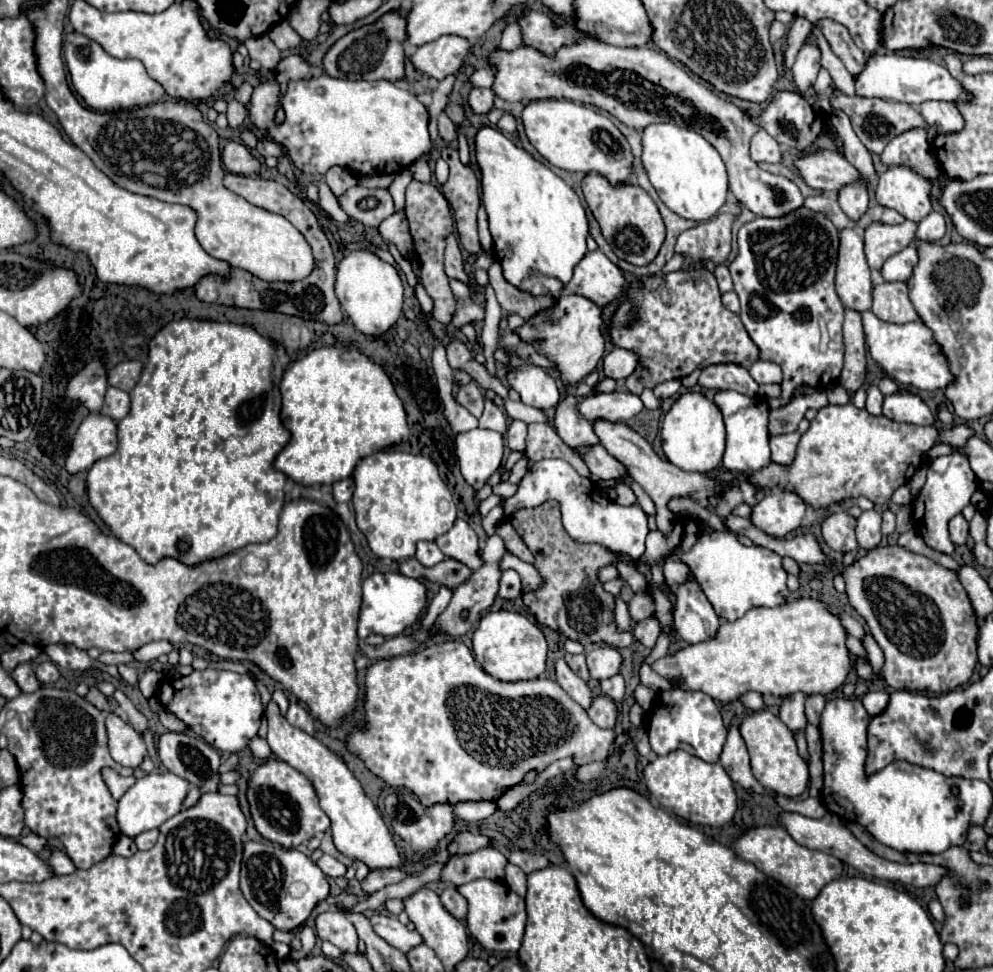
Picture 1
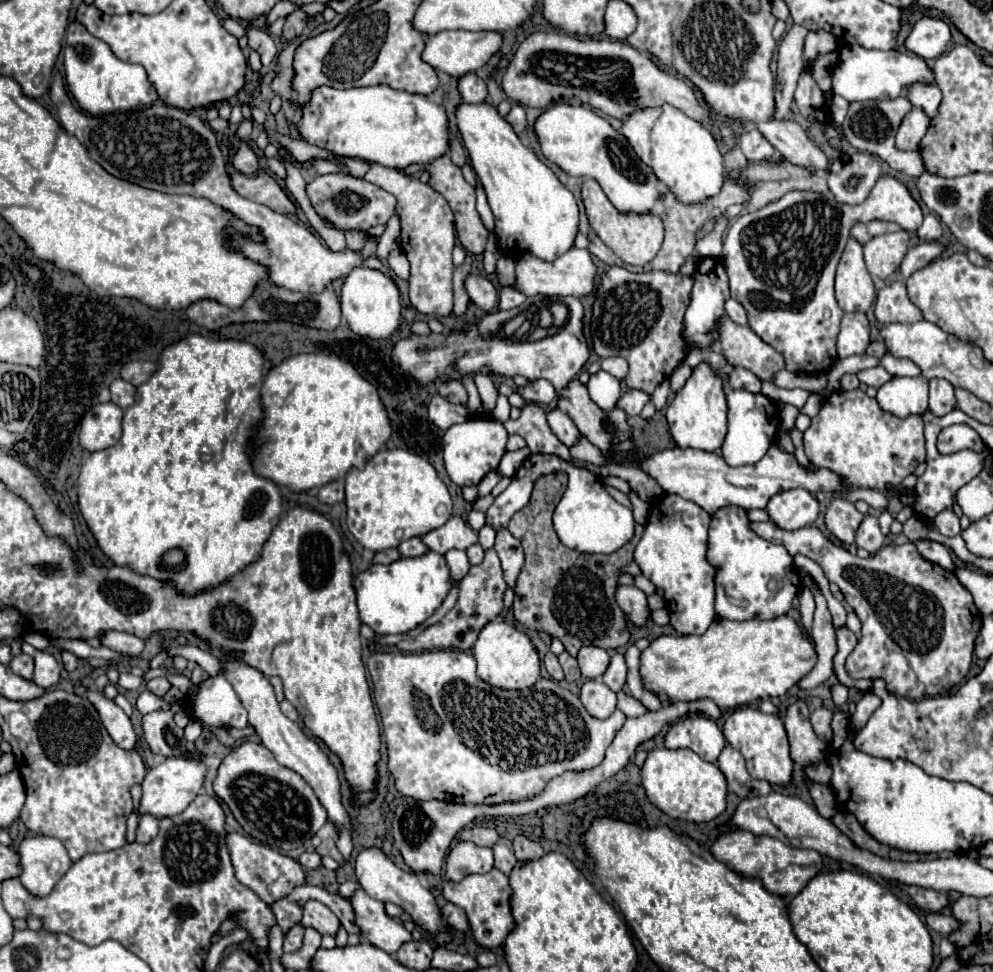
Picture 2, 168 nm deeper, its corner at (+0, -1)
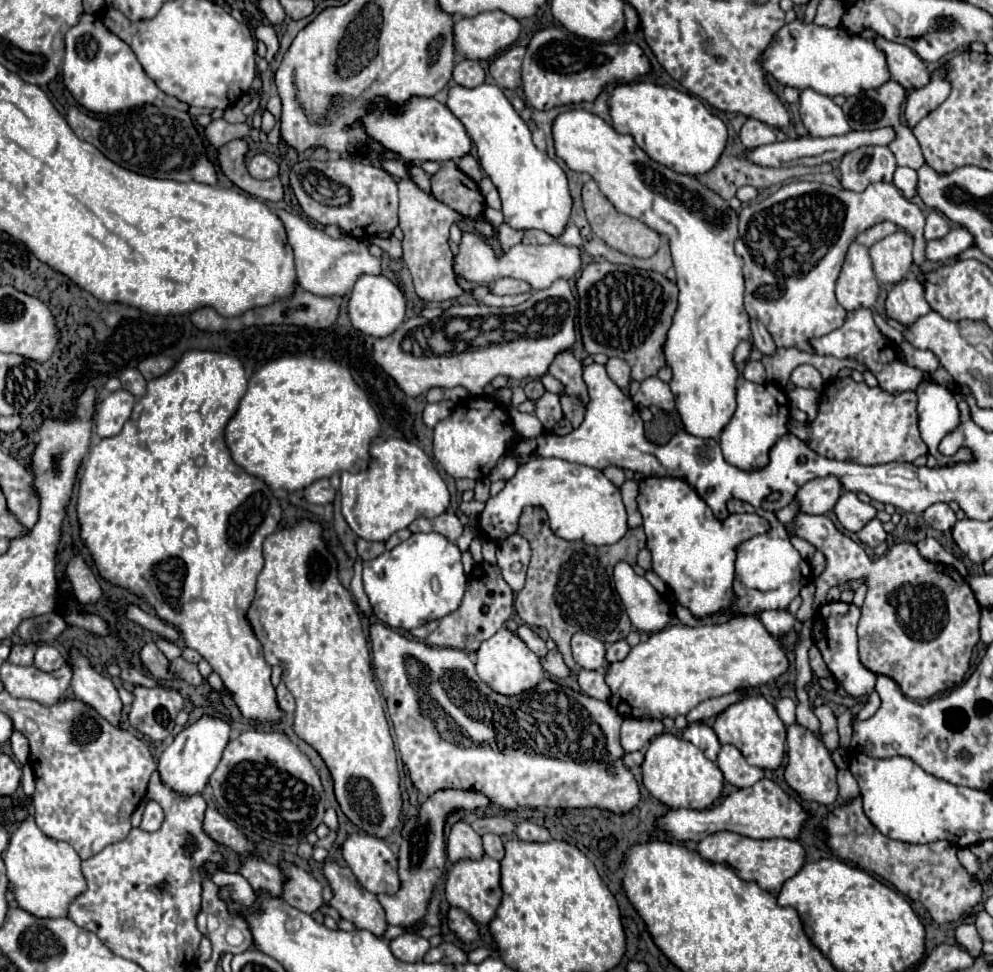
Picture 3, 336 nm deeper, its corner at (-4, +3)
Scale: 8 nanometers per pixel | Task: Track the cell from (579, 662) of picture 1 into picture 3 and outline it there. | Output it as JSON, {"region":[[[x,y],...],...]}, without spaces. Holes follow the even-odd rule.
{"region":[[[550,650],[548,656],[542,658],[542,666],[552,678],[568,678],[572,674],[558,650]]]}

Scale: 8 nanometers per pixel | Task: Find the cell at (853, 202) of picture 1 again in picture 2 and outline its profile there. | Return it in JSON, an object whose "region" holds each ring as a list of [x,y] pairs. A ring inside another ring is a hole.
{"region":[[[842,154],[830,166],[828,186],[838,202],[862,204],[880,174],[880,162],[872,154]]]}

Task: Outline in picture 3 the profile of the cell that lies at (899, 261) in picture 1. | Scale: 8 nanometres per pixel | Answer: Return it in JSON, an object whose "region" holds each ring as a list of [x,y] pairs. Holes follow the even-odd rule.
{"region":[[[954,228],[944,238],[926,242],[926,260],[930,260],[930,262],[954,260],[956,256],[960,256],[972,244],[974,242],[972,242],[972,236],[968,234],[968,230]]]}

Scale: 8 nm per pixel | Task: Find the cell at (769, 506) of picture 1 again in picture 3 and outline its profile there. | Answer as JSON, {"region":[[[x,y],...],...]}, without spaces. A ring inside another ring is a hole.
{"region":[[[832,476],[814,478],[804,486],[800,486],[800,490],[794,496],[794,502],[802,514],[818,516],[834,508],[840,492],[842,492],[842,486],[836,478]]]}

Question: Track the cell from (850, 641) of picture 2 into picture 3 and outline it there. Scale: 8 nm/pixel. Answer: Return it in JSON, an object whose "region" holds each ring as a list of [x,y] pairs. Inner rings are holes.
{"region":[[[828,602],[816,612],[816,622],[814,622],[814,642],[824,656],[824,662],[828,664],[838,686],[842,686],[854,698],[872,694],[876,684],[876,674],[864,668],[862,662],[858,660],[858,638],[856,638],[858,618],[860,618],[860,610],[854,604]]]}

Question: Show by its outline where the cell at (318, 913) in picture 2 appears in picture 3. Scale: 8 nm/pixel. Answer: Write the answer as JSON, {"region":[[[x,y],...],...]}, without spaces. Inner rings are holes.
{"region":[[[284,864],[284,874],[288,876],[288,882],[284,884],[282,898],[290,906],[298,908],[300,912],[306,912],[306,914],[316,912],[322,906],[320,882],[312,874],[308,874],[292,864]]]}

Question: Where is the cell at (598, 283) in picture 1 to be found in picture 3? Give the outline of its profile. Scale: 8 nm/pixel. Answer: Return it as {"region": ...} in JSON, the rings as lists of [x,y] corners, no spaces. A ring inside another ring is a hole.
{"region":[[[464,232],[462,234],[462,244],[460,244],[460,254],[454,258],[454,272],[464,276],[466,280],[472,282],[496,282],[496,278],[518,278],[524,280],[532,286],[532,290],[544,290],[554,284],[554,280],[564,278],[570,280],[582,270],[582,258],[580,258],[580,248],[576,246],[566,246],[560,242],[552,242],[546,246],[526,246],[526,244],[516,244],[512,246],[506,254],[494,256],[494,250],[482,240],[482,236]]]}

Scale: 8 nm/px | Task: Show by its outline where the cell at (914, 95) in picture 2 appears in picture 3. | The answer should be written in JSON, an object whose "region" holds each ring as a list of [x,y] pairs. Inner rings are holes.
{"region":[[[864,30],[864,34],[860,34],[860,36],[874,40],[876,46],[880,46],[886,52],[890,74],[906,90],[918,90],[930,82],[930,72],[926,70],[926,64],[908,46],[884,40],[878,34],[872,34],[872,30]]]}

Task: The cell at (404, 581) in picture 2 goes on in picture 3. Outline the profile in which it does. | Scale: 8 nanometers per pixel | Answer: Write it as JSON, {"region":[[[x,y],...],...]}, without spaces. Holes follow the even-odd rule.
{"region":[[[412,534],[396,548],[364,562],[364,590],[374,616],[390,628],[412,630],[454,612],[466,588],[460,556],[460,550],[440,534]]]}

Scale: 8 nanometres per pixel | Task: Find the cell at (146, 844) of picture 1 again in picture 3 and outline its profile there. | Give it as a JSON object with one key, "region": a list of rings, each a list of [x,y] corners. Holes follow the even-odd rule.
{"region":[[[148,802],[140,828],[146,830],[146,832],[156,832],[162,826],[162,822],[164,822],[164,814],[162,814],[160,804],[158,802]]]}

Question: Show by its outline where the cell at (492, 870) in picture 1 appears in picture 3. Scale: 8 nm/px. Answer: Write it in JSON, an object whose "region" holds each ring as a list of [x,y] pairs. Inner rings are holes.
{"region":[[[458,822],[452,826],[448,836],[448,858],[452,858],[452,864],[460,860],[480,860],[484,858],[484,846],[482,836],[476,834],[470,824]],[[450,838],[452,838],[452,852],[450,852]]]}

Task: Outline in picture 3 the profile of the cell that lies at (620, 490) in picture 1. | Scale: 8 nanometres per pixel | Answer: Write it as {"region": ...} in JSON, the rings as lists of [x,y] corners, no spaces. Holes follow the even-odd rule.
{"region":[[[610,466],[610,468],[606,468],[604,470],[604,476],[614,484],[614,486],[622,486],[624,484],[624,480],[626,480],[626,476],[624,476],[624,470],[620,470],[620,468],[614,468],[614,466]]]}

